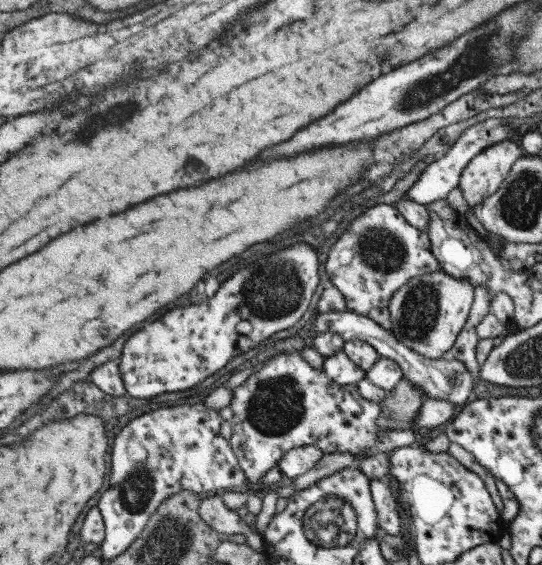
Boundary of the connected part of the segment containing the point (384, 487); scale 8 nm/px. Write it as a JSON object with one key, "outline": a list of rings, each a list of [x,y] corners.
{"outline":[[[370,478],[370,495],[376,512],[378,528],[382,534],[397,535],[400,532],[400,518],[396,501],[385,478]]]}

